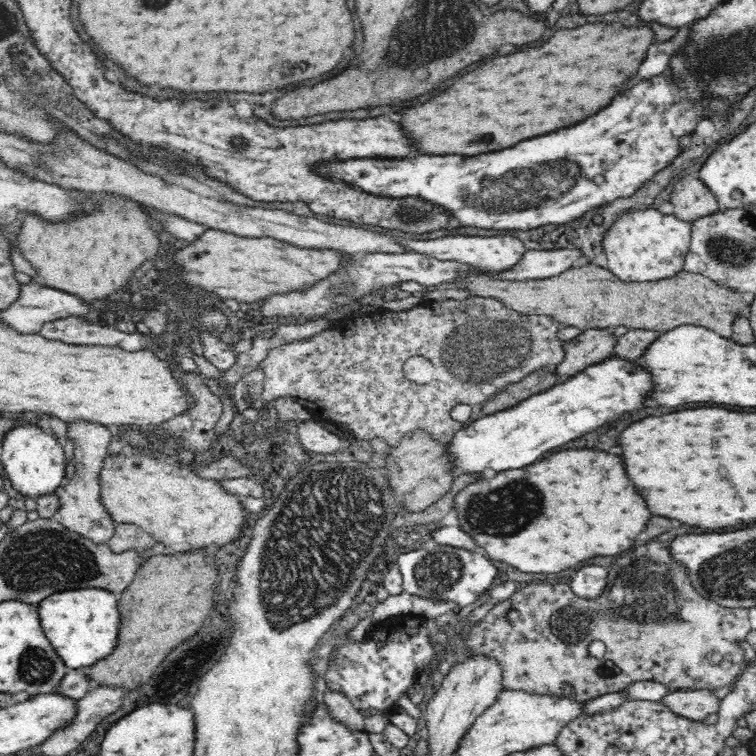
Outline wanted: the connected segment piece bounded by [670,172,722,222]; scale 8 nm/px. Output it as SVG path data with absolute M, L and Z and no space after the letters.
M697 172L684 177L676 190L673 190L671 202L674 205L673 214L685 221L694 222L697 218L708 215L708 212L716 213L718 210L718 199L708 187L699 179Z

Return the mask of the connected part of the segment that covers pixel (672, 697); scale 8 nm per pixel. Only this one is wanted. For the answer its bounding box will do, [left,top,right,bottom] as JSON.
[663,688,722,720]

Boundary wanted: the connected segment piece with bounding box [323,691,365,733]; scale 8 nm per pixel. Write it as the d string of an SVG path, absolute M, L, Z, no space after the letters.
M326 691L323 700L332 721L344 726L350 733L365 731L365 719L361 711L354 709L344 695Z

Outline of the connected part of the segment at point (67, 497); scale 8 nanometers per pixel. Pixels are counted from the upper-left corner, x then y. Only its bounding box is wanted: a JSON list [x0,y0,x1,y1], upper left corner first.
[51,424,116,543]

